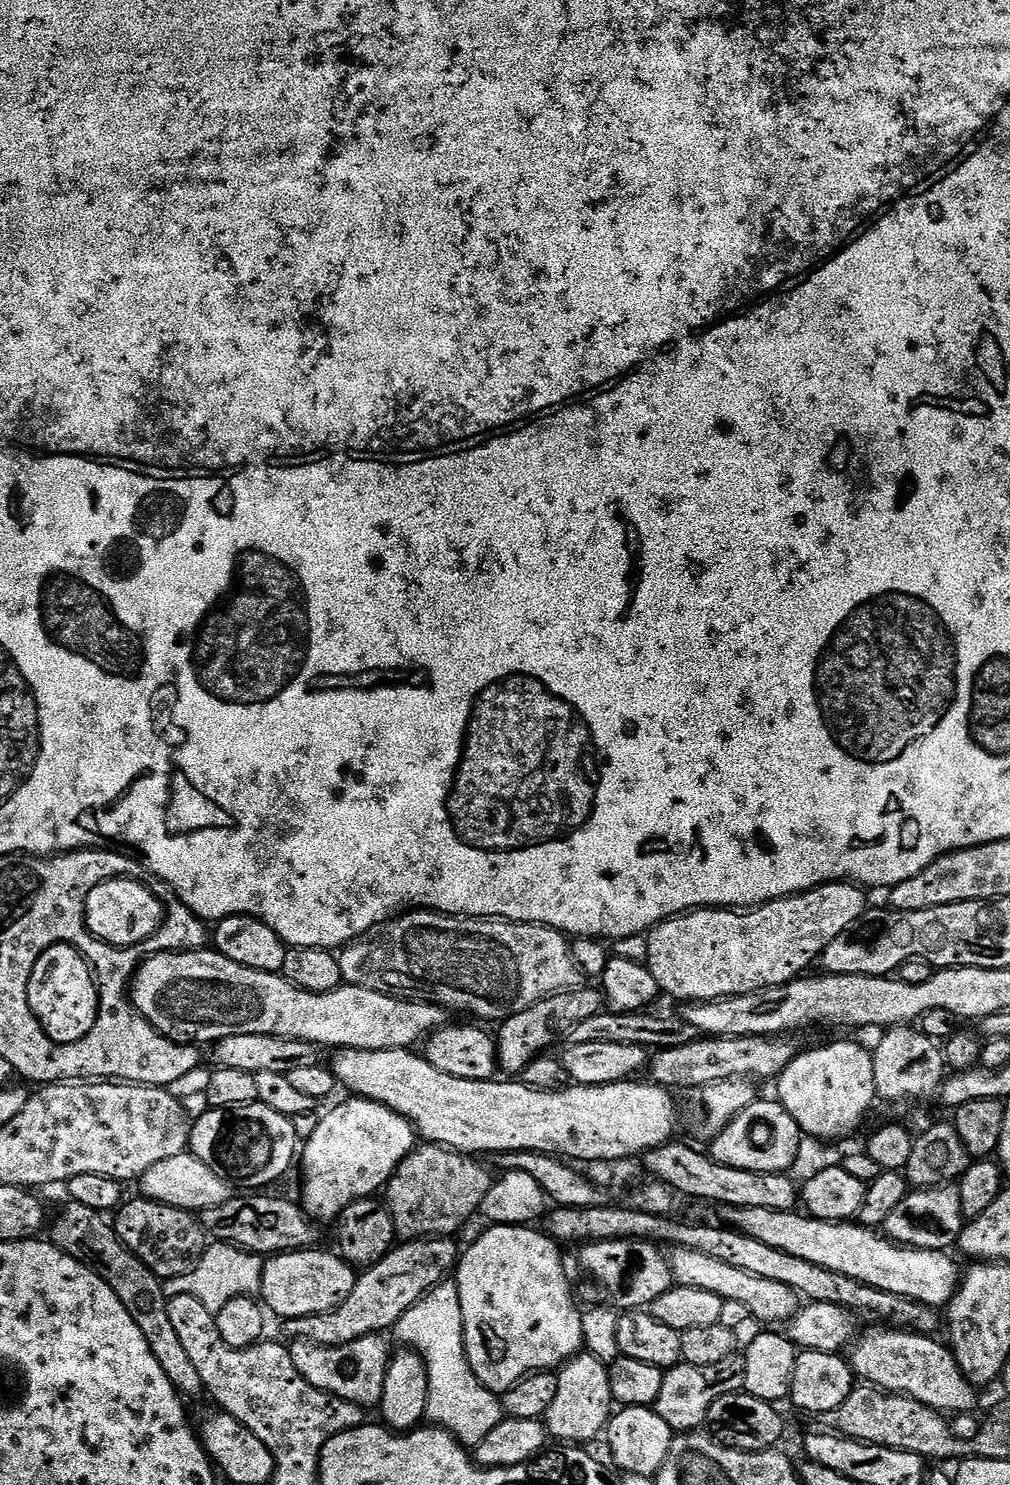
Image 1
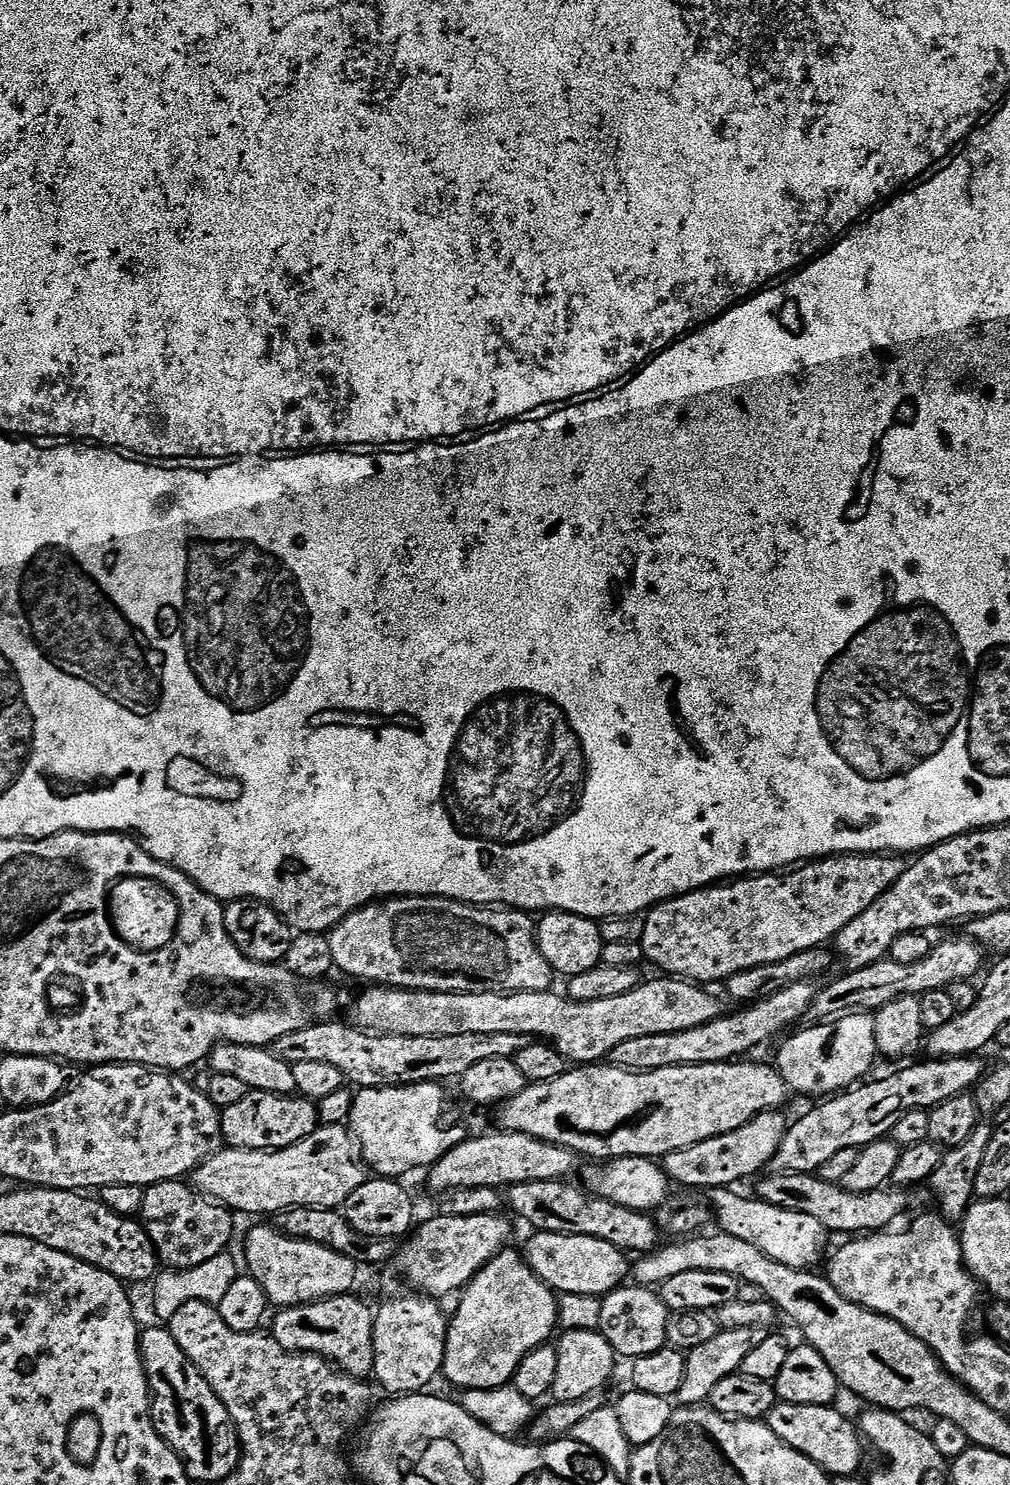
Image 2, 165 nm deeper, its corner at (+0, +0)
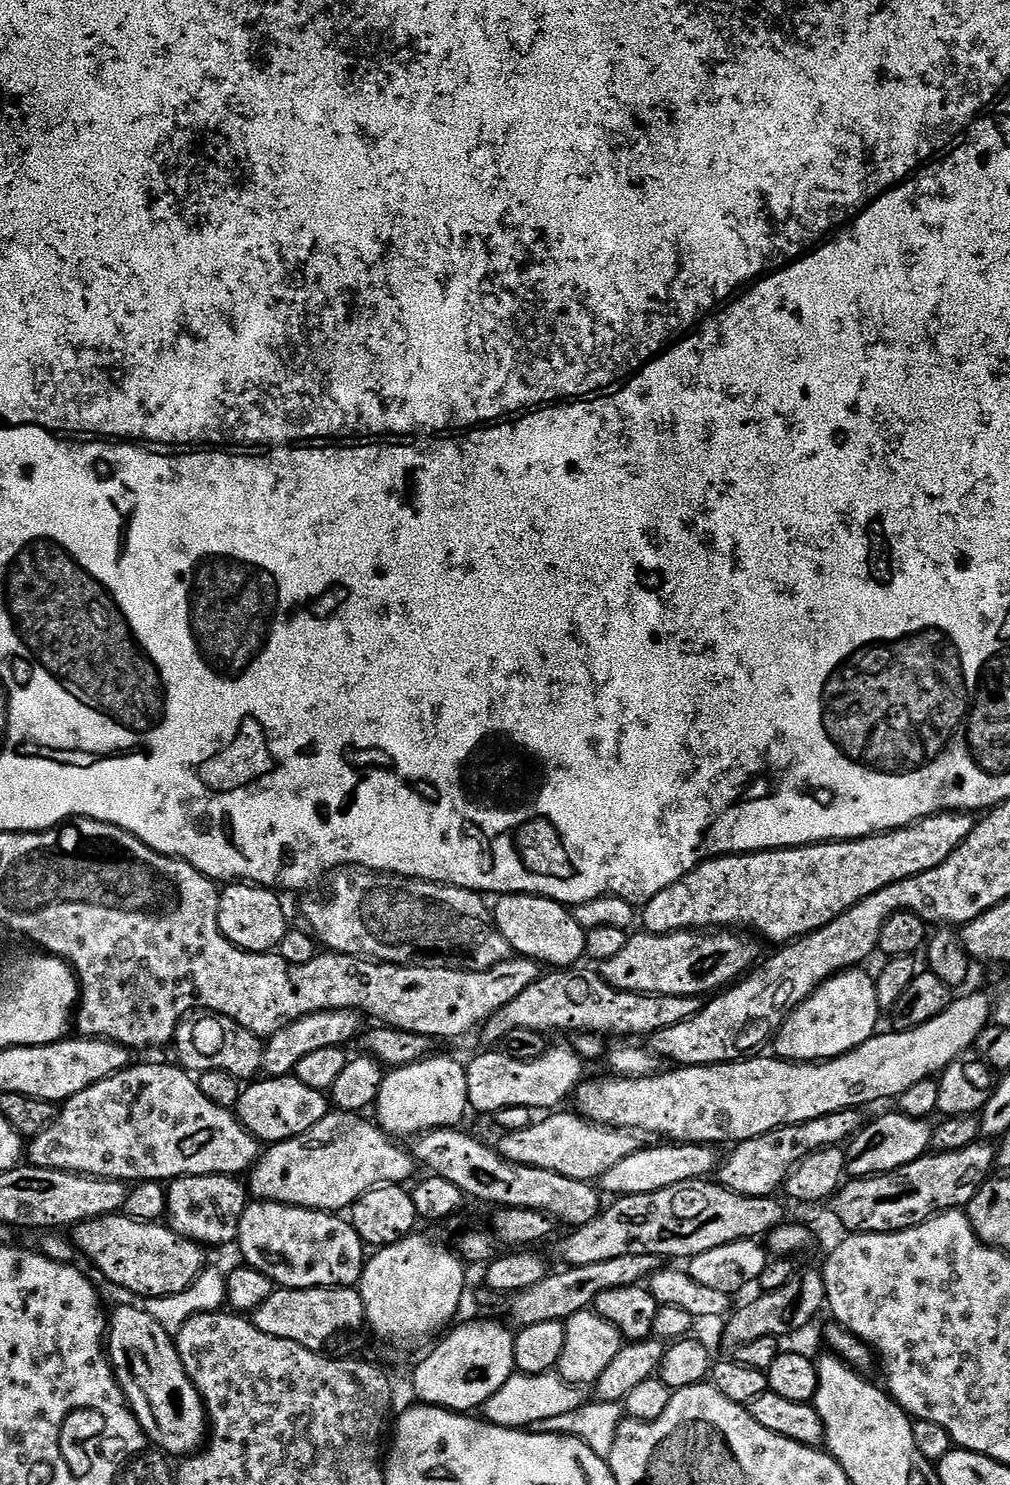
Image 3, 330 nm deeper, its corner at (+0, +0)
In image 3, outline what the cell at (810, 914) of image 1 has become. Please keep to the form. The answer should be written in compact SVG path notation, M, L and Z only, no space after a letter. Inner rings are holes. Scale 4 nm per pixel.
M940 812L937 816L917 820L909 827L878 832L860 840L838 840L806 844L802 848L774 848L771 852L713 856L710 860L703 860L678 882L666 886L666 890L654 894L654 898L643 905L642 928L660 936L685 930L747 930L757 937L765 936L770 943L776 944L772 946L783 946L834 922L834 918L846 914L846 910L862 902L862 898L870 898L870 894L876 894L894 882L902 882L926 870L934 870L934 866L942 866L942 862L946 862L946 858L950 858L950 854L954 854L962 842L966 842L976 821L977 817L967 812Z

